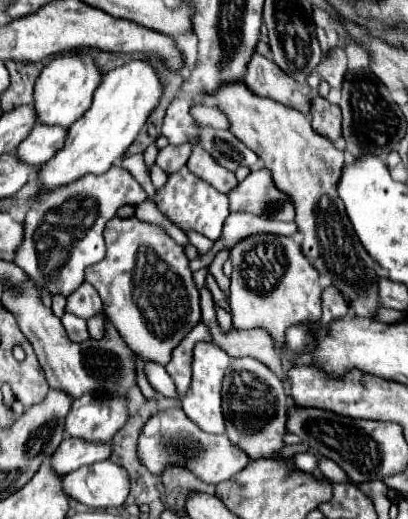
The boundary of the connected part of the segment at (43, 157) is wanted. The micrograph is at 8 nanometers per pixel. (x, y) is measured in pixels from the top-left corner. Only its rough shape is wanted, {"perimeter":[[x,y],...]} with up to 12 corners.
{"perimeter":[[34,126],[18,146],[32,166],[48,162],[66,142],[62,126]]}

